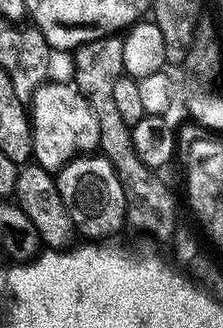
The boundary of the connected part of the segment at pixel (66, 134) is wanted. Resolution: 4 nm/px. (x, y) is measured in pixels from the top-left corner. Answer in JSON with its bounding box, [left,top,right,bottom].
[30,80,100,173]

